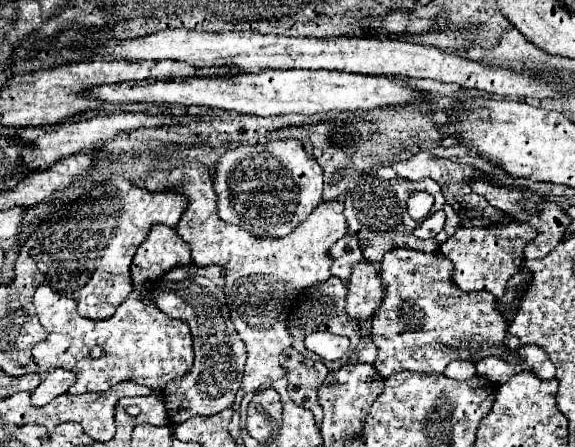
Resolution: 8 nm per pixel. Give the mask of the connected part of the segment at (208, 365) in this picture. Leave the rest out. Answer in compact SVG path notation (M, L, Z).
M197 265L171 269L161 279L161 285L157 285L155 291L157 307L169 317L175 317L189 325L195 349L195 363L191 371L183 379L169 381L169 385L161 393L165 407L169 409L171 425L181 423L193 415L215 415L231 407L235 401L235 393L241 387L245 369L245 343L229 321L221 269L217 269L217 265L205 269Z

